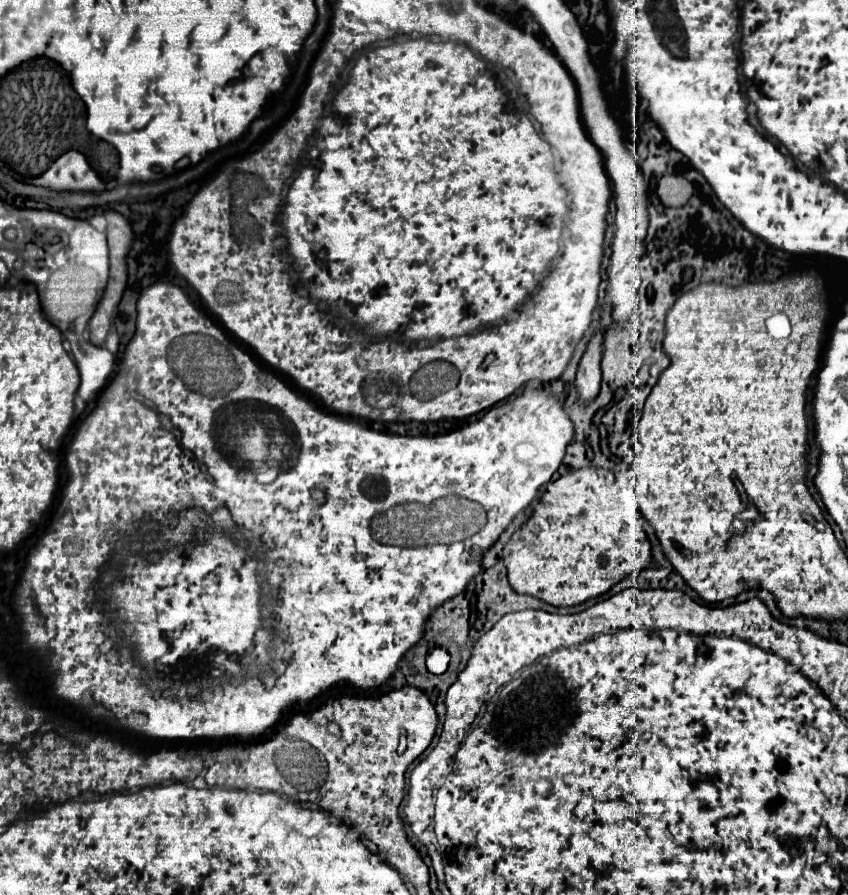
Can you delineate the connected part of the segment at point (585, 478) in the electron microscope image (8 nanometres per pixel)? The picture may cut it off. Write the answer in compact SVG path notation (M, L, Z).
M602 467L576 469L548 483L530 519L504 547L512 589L554 607L570 607L600 597L624 577L646 569L652 551L634 488L632 478L625 480L625 499L620 499L614 473Z

